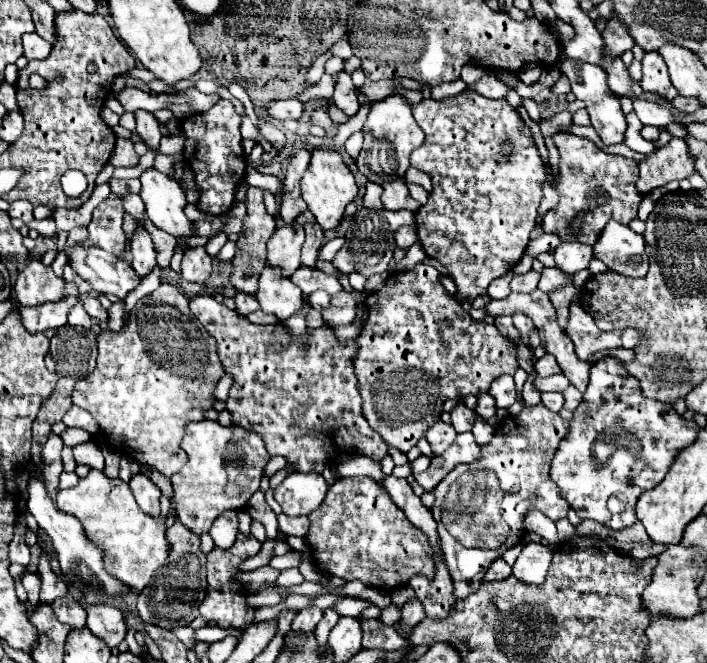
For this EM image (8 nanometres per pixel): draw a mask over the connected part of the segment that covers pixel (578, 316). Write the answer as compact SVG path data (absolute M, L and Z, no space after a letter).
M580 304L570 306L570 316L564 332L572 340L576 354L582 360L588 360L594 352L600 352L606 348L632 348L638 344L636 340L640 340L640 332L636 332L634 328L626 328L622 332L618 330L602 332L594 324L592 316L588 316L584 308L580 308Z

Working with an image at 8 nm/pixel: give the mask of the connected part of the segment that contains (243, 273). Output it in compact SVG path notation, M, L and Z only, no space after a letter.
M250 186L248 194L246 194L246 216L242 220L242 230L238 232L236 256L232 260L232 272L230 272L230 284L236 292L244 292L244 294L250 294L250 296L256 294L260 272L266 266L266 242L274 234L274 230L276 230L274 216L270 216L266 206L264 206L262 190Z

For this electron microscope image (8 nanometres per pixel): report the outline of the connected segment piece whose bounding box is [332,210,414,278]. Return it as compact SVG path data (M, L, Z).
M382 210L382 212L376 212L374 216L374 234L372 232L362 232L362 236L366 238L360 238L360 232L356 230L348 230L346 234L346 244L342 246L342 250L336 254L336 258L332 260L332 264L344 272L344 274L352 274L352 272L360 272L364 274L366 278L372 276L372 274L378 274L378 272L386 272L388 268L388 262L392 260L392 254L396 250L396 242L394 242L394 232L400 228L400 226L406 226L406 224L414 224L414 212L408 212L408 210L398 210L398 212L390 212L390 210Z

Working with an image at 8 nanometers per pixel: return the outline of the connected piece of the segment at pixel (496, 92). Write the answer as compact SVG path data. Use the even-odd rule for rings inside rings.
M484 72L482 76L480 76L480 80L476 82L476 84L472 84L472 86L468 86L468 88L472 88L474 92L478 92L478 94L482 94L482 96L486 96L486 98L504 98L506 96L506 92L510 90L504 82L500 82L492 72Z

